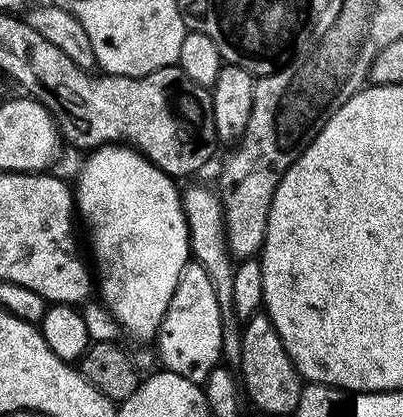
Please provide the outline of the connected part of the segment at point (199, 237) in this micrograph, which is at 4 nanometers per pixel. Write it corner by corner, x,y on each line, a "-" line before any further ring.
209,187
184,188
181,204
185,210
185,220
189,226
189,246
191,255
210,275
214,283
215,297
218,298
222,319
222,351
224,362
230,368
241,366
241,327
233,308
233,268
228,247
225,246
225,211
221,208
221,196

